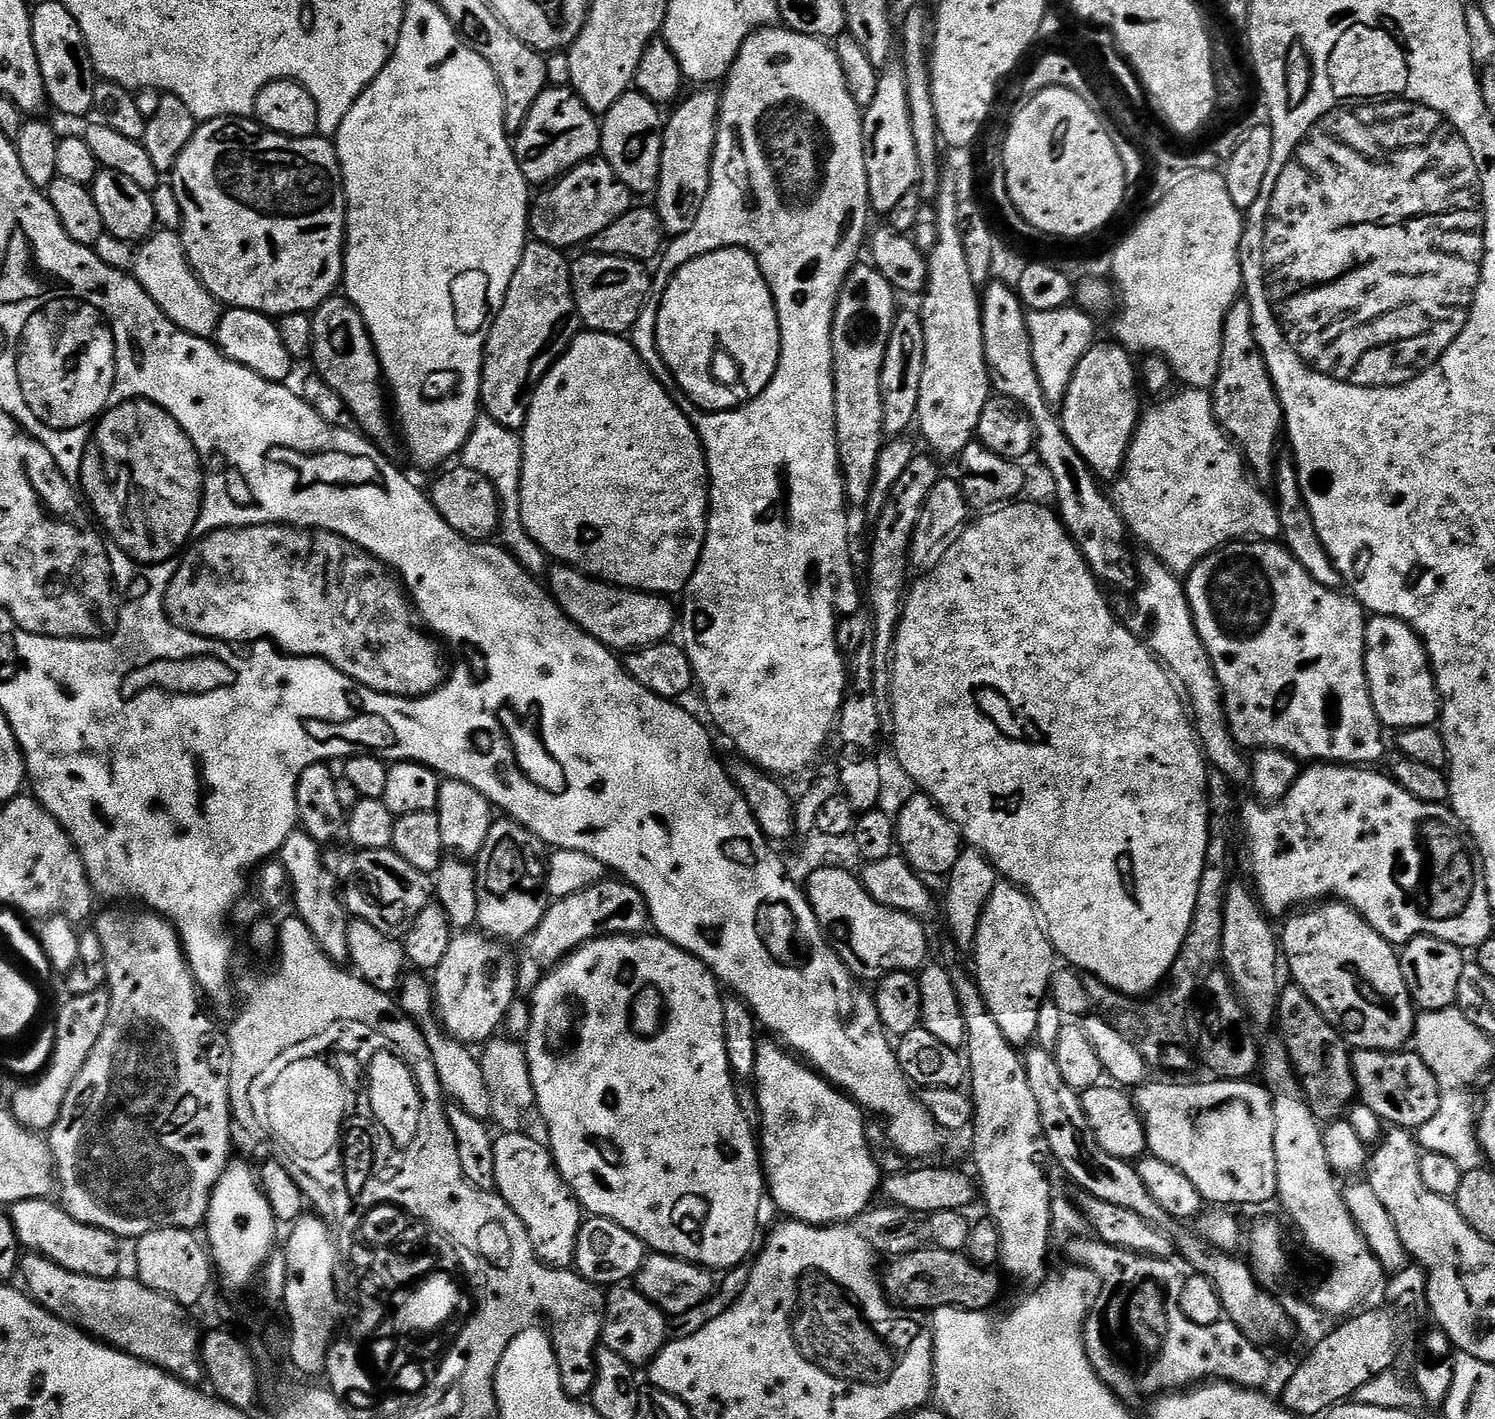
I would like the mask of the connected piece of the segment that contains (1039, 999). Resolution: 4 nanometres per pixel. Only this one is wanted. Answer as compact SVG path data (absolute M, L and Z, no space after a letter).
M999 882L994 886L993 894L986 902L981 915L974 947L975 954L976 984L980 987L990 1014L994 1014L994 1022L998 1022L998 1027L1001 1028L1002 1034L1006 1034L1010 1043L1017 1046L1031 1045L1038 1030L1039 1008L1044 1000L1049 999L1048 987L1053 987L1054 984L1054 969L1057 967L1055 964L1058 964L1058 957L1048 940L1048 933L1036 905L1032 903L1032 897L1017 884Z

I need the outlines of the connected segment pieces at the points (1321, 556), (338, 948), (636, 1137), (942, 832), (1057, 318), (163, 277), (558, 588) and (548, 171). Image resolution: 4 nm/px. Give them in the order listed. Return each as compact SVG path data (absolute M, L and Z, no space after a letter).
M1281 455L1276 462L1276 475L1274 477L1274 503L1278 510L1280 523L1279 539L1288 552L1299 562L1302 570L1310 574L1316 582L1327 588L1337 590L1345 587L1343 574L1336 569L1326 546L1322 546L1322 538L1318 538L1318 530L1314 526L1314 517L1310 514L1310 506L1306 506L1306 498L1302 494L1300 475L1296 469L1296 461L1291 455Z
M297 830L282 842L278 853L278 863L288 872L290 881L290 892L296 895L295 915L306 926L310 926L310 932L318 942L318 946L327 954L332 961L338 965L345 963L348 956L348 925L350 923L349 913L346 911L341 897L338 895L338 884L332 881L328 868L324 865L325 849L310 834Z
M637 934L634 936L602 936L599 940L591 940L588 944L584 944L581 948L574 949L567 958L560 961L555 968L549 968L543 973L544 976L536 984L536 989L530 995L530 1003L532 1006L532 1021L530 1022L530 1030L526 1037L526 1047L528 1049L528 1065L530 1066L530 1078L534 1086L534 1094L536 1095L536 1108L542 1119L548 1123L547 1143L552 1150L552 1159L556 1161L556 1169L562 1174L562 1178L572 1189L576 1195L576 1199L580 1201L581 1209L585 1213L601 1216L607 1220L618 1222L618 1226L622 1226L626 1230L630 1230L630 1234L634 1234L643 1242L645 1249L651 1250L653 1253L662 1256L677 1256L679 1260L688 1260L692 1264L699 1264L700 1267L709 1270L717 1270L716 1268L736 1268L748 1255L753 1255L756 1244L756 1232L761 1231L758 1222L758 1202L762 1202L762 1198L766 1195L766 1181L762 1171L762 1152L758 1147L757 1133L746 1122L745 1116L738 1108L738 1100L735 1097L736 1084L732 1074L732 1067L728 1064L726 1058L726 1042L724 1041L724 1001L722 999L722 988L718 983L711 970L708 969L696 956L690 955L686 950L682 950L676 944L670 943L659 934Z
M916 792L895 817L895 821L899 851L903 859L908 861L912 871L924 878L928 878L930 874L949 875L961 854L964 840L956 824L933 803L930 797Z
M1067 306L1045 312L1027 313L1028 329L1032 339L1034 366L1038 370L1038 382L1042 382L1042 394L1046 394L1049 405L1063 405L1064 395L1068 392L1074 378L1074 370L1094 343L1092 335L1096 324L1089 313L1076 306Z
M167 230L157 231L147 237L139 245L136 257L132 260L133 245L127 240L116 240L105 234L96 243L95 251L111 268L118 268L122 272L131 273L135 280L146 290L146 294L153 300L170 323L175 324L181 332L189 332L195 336L205 338L215 337L222 305L216 297L208 293L203 282L188 265L188 256L184 252L183 239L177 233Z
M556 566L551 569L550 595L572 621L607 648L627 654L637 648L649 648L669 639L672 627L677 627L678 612L672 609L671 599L655 592L637 592L635 588L617 588L578 568Z
M549 86L545 88L542 94L538 94L538 102L534 102L534 106L530 106L530 114L526 118L522 130L515 133L514 136L516 161L529 185L551 185L559 180L565 172L570 172L580 164L593 159L600 152L600 125L601 121L598 119L597 113L591 112L571 87L554 88Z

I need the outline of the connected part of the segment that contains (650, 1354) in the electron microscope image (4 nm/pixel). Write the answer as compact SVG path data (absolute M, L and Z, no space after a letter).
M612 1286L604 1297L604 1335L603 1347L614 1350L614 1354L622 1354L626 1362L633 1366L651 1365L656 1356L664 1349L670 1339L668 1333L669 1317L662 1309L654 1306L634 1286Z

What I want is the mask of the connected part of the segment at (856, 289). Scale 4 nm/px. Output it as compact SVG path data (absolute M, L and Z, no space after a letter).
M868 262L857 263L844 280L840 299L832 323L832 349L834 378L836 379L836 441L840 451L840 470L844 473L844 494L849 505L865 505L874 486L879 454L884 448L884 407L882 406L882 366L886 362L886 346L890 330L894 330L898 293L882 278L875 266Z

